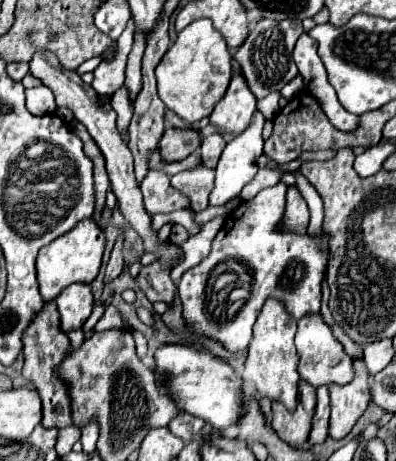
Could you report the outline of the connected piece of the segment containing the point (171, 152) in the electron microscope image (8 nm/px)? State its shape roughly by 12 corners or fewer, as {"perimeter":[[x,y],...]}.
{"perimeter":[[166,128],[164,160],[182,160],[200,148],[200,130]]}

